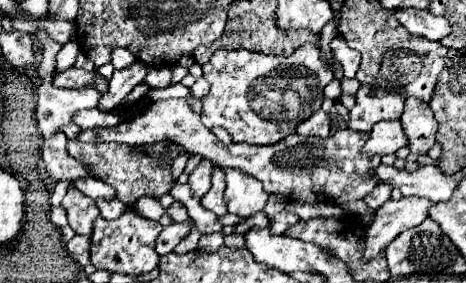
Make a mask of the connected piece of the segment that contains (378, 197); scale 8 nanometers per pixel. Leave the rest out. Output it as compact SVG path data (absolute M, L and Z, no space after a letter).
M376 185L376 187L364 197L364 203L366 203L370 209L378 209L380 205L384 205L384 203L390 199L390 193L392 193L392 187L388 187L388 185Z

